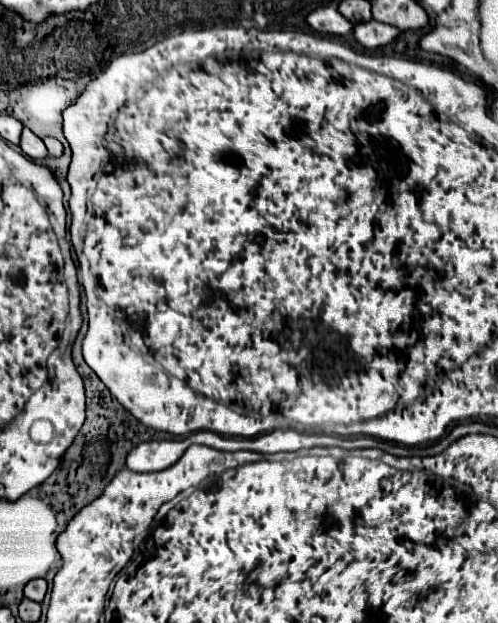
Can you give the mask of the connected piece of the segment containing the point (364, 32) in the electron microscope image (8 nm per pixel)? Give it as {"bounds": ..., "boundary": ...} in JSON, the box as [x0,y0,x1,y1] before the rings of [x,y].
{"bounds":[353,20,401,48],"boundary":[[[369,20],[369,22],[361,22],[357,26],[353,26],[353,36],[359,44],[363,44],[365,48],[379,48],[389,44],[401,30],[393,28],[389,24],[377,22],[377,20]]]}

